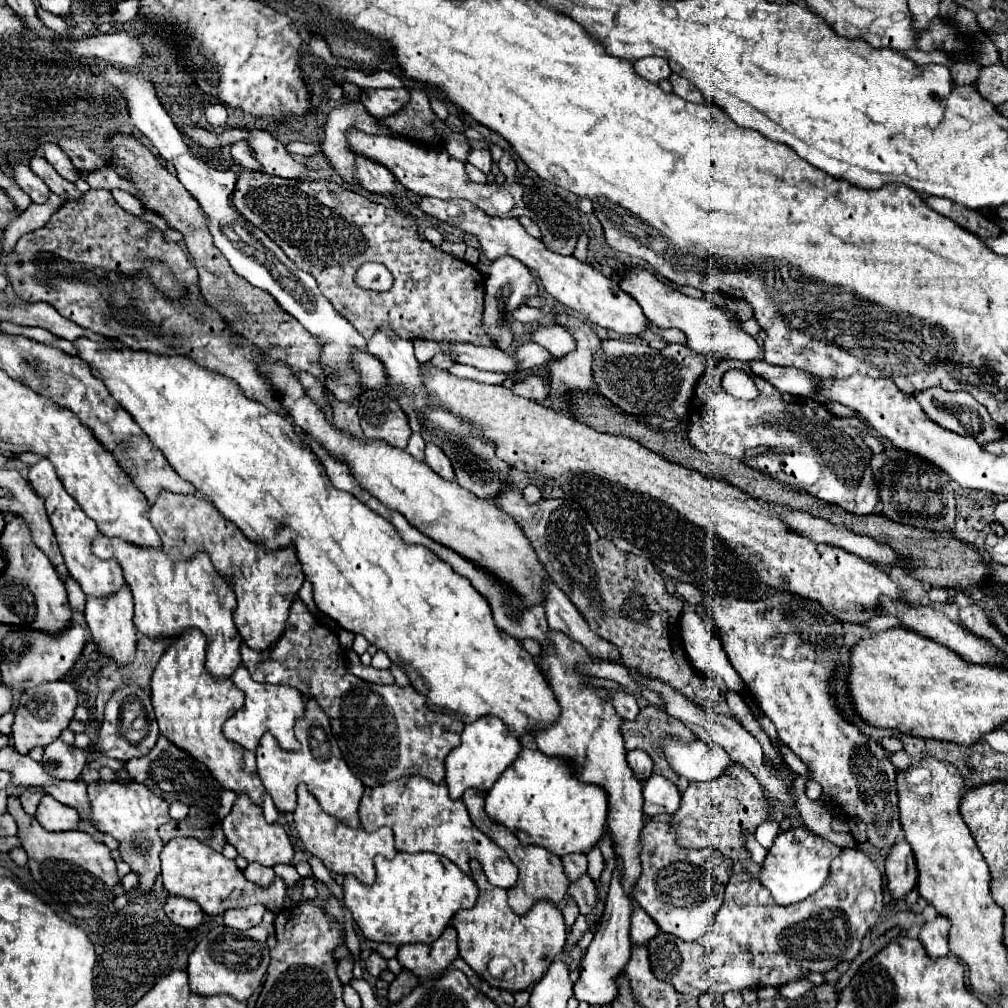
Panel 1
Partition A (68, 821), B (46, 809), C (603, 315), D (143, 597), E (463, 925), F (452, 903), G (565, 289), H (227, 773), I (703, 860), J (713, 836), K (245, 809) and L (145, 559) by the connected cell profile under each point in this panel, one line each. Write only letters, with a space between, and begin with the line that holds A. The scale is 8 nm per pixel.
A B
C G
D L
E
F
H
I
J
K

